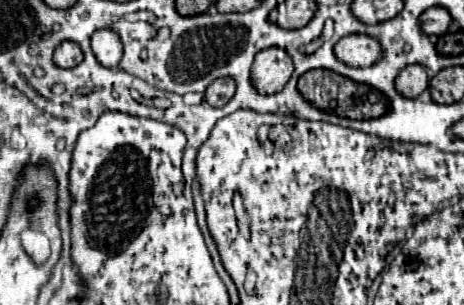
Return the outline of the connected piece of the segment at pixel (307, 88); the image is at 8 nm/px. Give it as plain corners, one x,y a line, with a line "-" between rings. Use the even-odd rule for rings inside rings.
311,69
311,71
303,73
297,81
297,89
311,105
315,105
321,111
331,111
329,103
337,101
337,107
335,107
333,113
337,113
339,117
371,119
371,117
381,117
383,113
387,113
387,99
385,97
379,97
377,103
369,103
369,99
367,99
369,87
367,85
359,85
359,83
345,79
345,77
341,77
341,75
337,75
329,69

